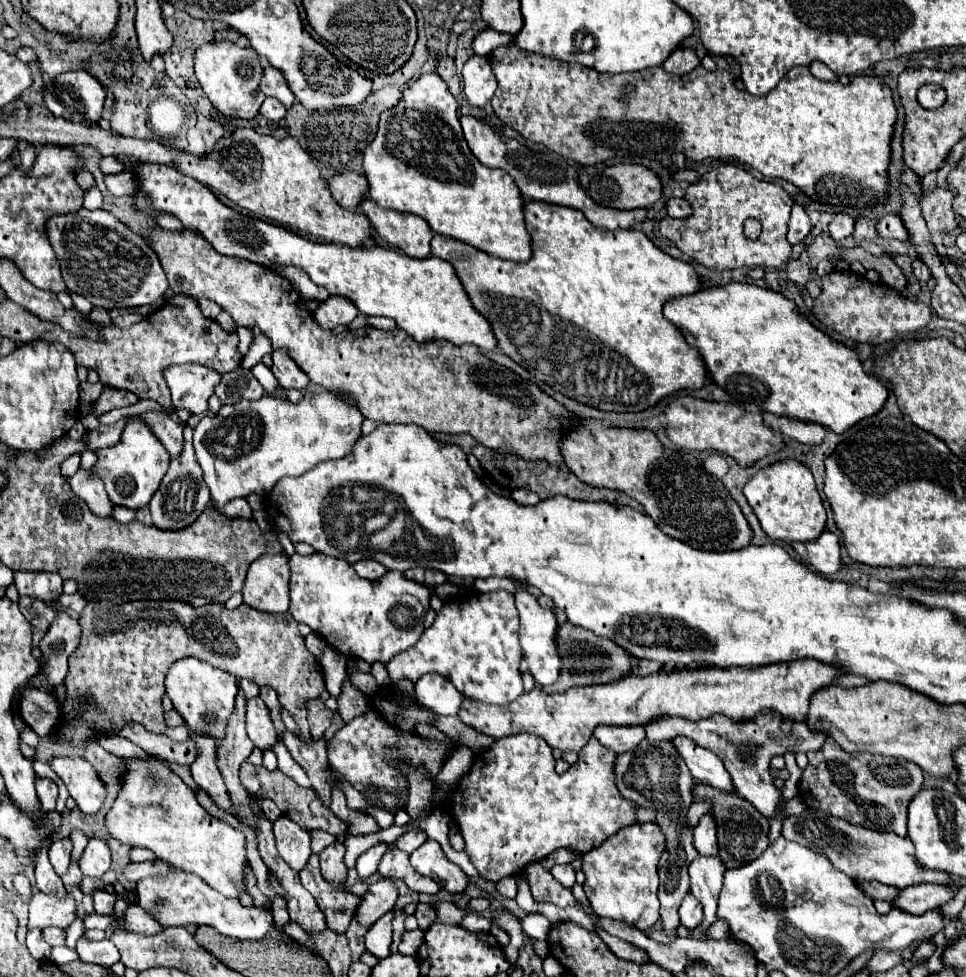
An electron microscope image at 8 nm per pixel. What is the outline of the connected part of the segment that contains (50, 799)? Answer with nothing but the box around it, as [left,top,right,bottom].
[35,779,57,813]

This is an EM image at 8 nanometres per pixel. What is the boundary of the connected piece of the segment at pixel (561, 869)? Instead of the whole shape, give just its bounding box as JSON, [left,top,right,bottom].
[551,865,575,887]

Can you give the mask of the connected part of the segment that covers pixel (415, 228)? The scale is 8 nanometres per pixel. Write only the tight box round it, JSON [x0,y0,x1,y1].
[361,199,433,259]

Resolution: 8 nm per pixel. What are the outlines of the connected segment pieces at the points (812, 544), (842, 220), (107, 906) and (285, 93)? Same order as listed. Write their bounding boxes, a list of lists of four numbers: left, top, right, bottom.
[[793,529,843,575],[829,213,855,239],[93,889,135,915],[261,67,295,107]]

